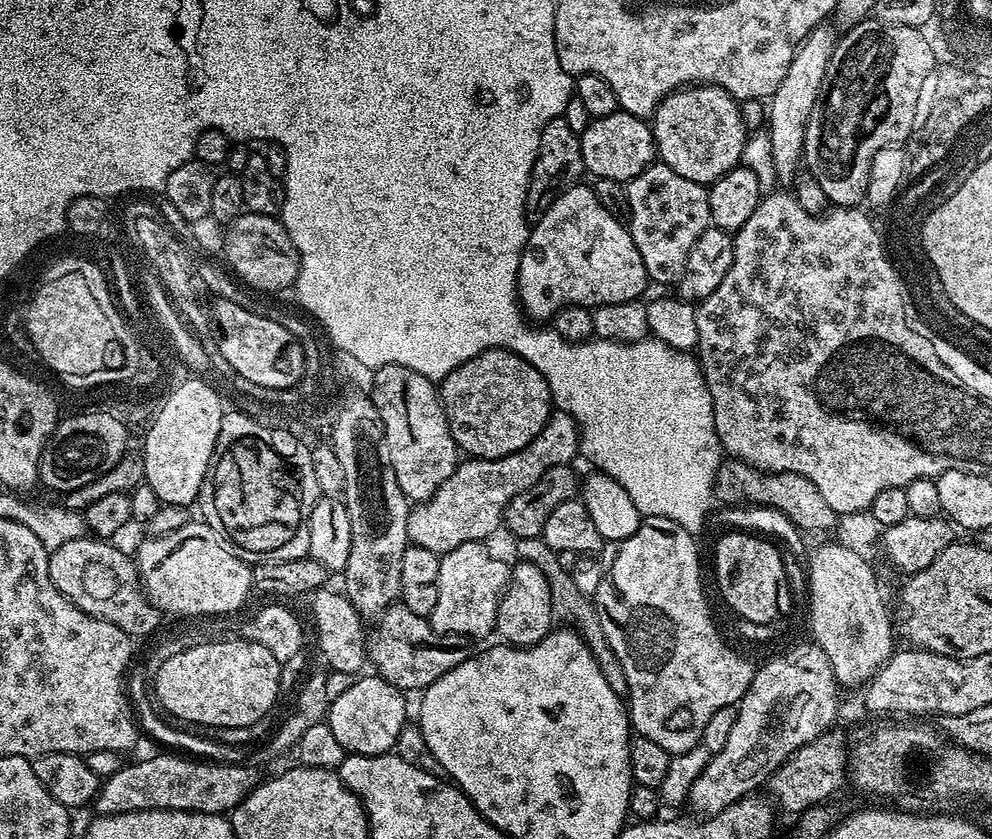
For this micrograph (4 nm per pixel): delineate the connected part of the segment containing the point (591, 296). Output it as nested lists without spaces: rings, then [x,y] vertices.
[[[577,182],[552,203],[540,220],[531,225],[528,245],[520,259],[516,290],[525,317],[532,322],[548,322],[567,304],[593,309],[600,304],[640,300],[644,287],[649,287],[649,284],[646,266],[642,266],[642,254],[638,254],[638,246],[634,246],[625,221],[606,210],[589,185],[587,188],[584,182]]]

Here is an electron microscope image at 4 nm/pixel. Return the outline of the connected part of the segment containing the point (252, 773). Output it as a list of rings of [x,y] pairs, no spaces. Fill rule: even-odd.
[[[174,752],[156,754],[125,764],[117,774],[101,783],[94,801],[99,815],[141,812],[144,809],[174,809],[176,812],[200,812],[225,815],[248,797],[260,782],[257,770],[245,763],[217,763],[197,760]]]

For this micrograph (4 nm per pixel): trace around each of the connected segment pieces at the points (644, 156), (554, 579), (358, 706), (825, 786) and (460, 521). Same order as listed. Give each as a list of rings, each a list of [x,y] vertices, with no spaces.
[[[623,110],[592,120],[586,130],[579,133],[579,138],[585,169],[602,180],[630,181],[649,168],[658,156],[651,123]]]
[[[542,539],[535,540],[516,540],[516,552],[521,561],[526,564],[536,564],[538,570],[542,570],[542,574],[546,578],[546,582],[550,586],[551,606],[555,617],[562,622],[574,625],[575,631],[586,642],[591,653],[594,654],[595,660],[598,662],[599,669],[602,670],[603,678],[609,683],[610,688],[622,698],[627,697],[629,686],[626,683],[626,676],[622,671],[622,664],[614,654],[614,650],[610,648],[610,644],[606,642],[606,634],[603,633],[601,619],[598,618],[595,603],[580,590],[576,585],[576,580],[570,573],[564,569],[561,557],[554,550],[550,550],[550,546],[546,546],[546,542]]]
[[[379,674],[363,676],[353,679],[349,688],[331,697],[326,723],[344,747],[345,753],[382,756],[395,749],[398,734],[409,719],[408,704],[404,701],[405,693],[386,682]]]
[[[837,730],[824,732],[816,740],[811,740],[806,746],[799,748],[783,766],[773,774],[766,788],[771,799],[780,804],[791,814],[799,814],[815,804],[831,801],[831,796],[846,784],[848,758],[846,755],[846,740]]]
[[[556,410],[549,416],[546,426],[542,426],[540,433],[529,444],[522,446],[522,450],[489,460],[461,459],[454,474],[450,474],[450,478],[434,490],[429,500],[419,501],[409,511],[409,541],[441,554],[463,544],[487,541],[487,536],[494,535],[496,527],[501,527],[504,511],[511,500],[530,490],[530,486],[534,486],[534,482],[538,482],[550,466],[572,464],[579,450],[579,424],[570,414]]]

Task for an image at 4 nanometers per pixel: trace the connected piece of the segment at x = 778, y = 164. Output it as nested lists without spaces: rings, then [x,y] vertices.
[[[835,27],[813,28],[810,35],[796,49],[794,62],[790,62],[786,78],[782,78],[782,86],[778,86],[778,90],[774,90],[774,94],[767,101],[766,131],[770,138],[771,149],[774,150],[777,185],[791,185],[801,171],[806,126],[810,122],[814,102],[818,102],[818,90],[822,90],[822,78],[826,78],[826,66],[830,66],[830,58],[836,49],[837,39],[838,32]]]

